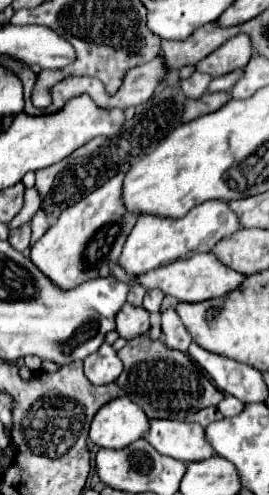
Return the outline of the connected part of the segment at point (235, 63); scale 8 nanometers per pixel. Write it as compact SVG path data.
M238 34L232 40L228 40L224 46L214 50L210 56L206 56L206 60L200 60L196 64L196 70L206 72L212 78L216 78L216 76L228 74L236 68L244 68L250 58L252 58L250 36Z

